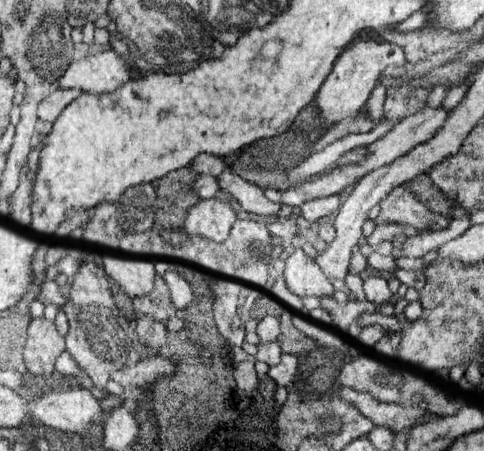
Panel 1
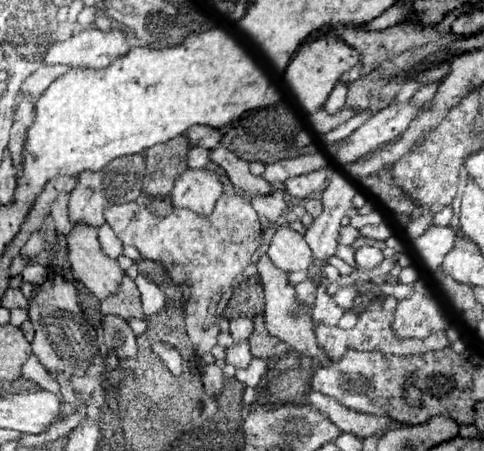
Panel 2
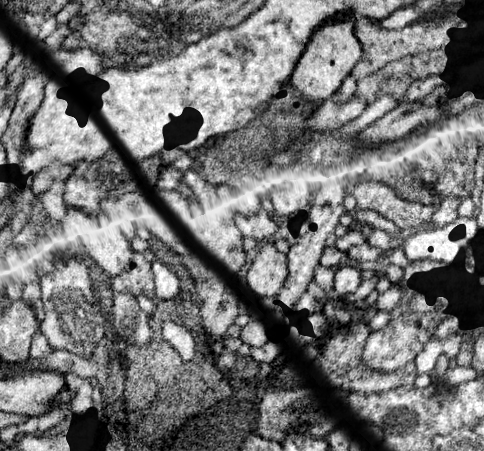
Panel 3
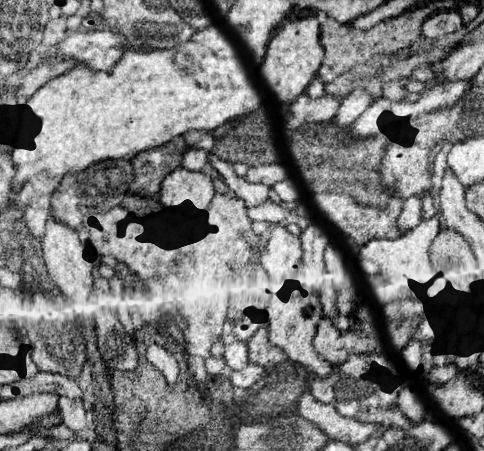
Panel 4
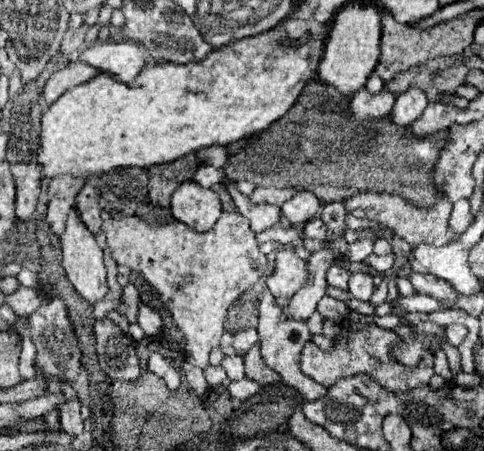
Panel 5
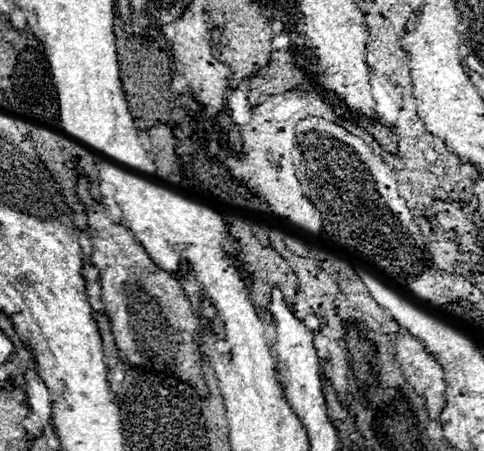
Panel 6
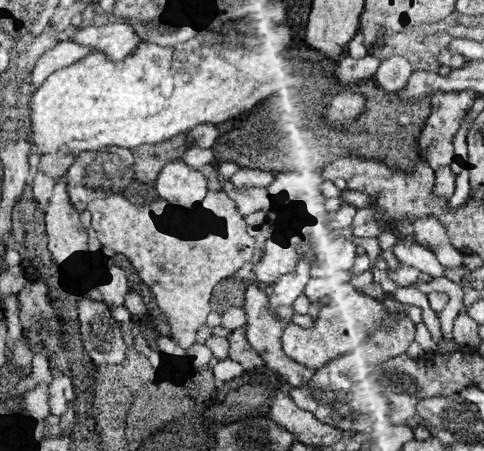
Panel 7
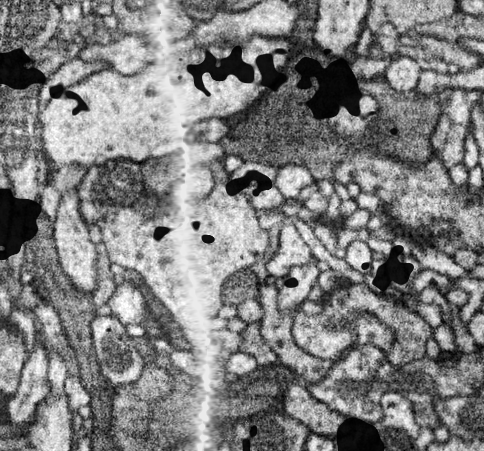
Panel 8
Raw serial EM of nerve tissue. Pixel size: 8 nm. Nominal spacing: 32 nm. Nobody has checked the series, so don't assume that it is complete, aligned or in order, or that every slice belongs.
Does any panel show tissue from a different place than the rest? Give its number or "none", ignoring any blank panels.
6

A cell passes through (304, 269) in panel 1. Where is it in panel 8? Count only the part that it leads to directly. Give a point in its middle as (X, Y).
(293, 251)

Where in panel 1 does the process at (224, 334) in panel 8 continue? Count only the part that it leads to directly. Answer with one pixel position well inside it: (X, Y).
(270, 353)

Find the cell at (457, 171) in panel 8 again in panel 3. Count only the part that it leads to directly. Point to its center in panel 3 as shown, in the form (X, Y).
(448, 212)

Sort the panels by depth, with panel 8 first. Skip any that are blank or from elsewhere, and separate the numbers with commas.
8, 7, 5, 4, 3, 2, 1

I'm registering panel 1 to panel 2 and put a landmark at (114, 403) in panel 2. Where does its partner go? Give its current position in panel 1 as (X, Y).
(149, 395)

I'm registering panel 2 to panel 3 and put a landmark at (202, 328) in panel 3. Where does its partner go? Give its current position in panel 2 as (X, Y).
(190, 344)

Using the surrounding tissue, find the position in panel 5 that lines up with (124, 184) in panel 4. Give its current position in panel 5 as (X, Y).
(138, 195)

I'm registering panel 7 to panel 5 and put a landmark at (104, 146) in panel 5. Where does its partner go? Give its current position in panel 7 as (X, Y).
(90, 128)

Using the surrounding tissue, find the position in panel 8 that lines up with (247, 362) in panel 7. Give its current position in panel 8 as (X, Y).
(261, 357)

